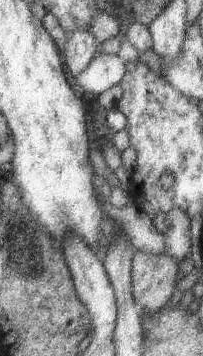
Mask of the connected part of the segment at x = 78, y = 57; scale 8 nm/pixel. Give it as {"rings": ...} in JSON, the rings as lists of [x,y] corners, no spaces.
{"rings":[[[74,30],[72,34],[66,33],[66,44],[62,50],[64,62],[68,70],[78,76],[97,55],[100,43],[89,30]]]}

